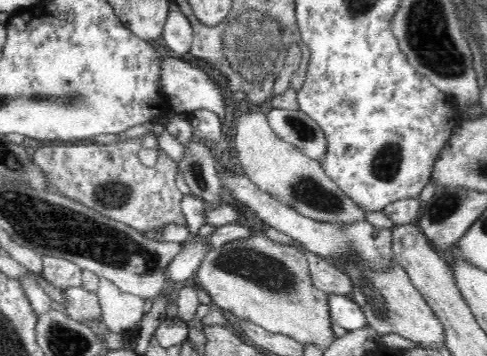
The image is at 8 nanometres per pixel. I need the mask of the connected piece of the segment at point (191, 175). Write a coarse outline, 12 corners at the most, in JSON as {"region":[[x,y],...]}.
{"region":[[194,139],[179,162],[194,197],[222,203],[222,181],[210,149]]}

